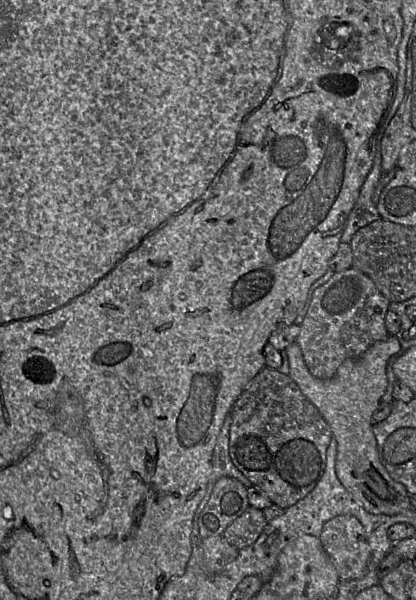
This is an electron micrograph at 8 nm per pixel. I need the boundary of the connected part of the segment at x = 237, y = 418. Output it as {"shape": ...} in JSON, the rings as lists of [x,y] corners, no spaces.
{"shape":[[[265,366],[242,392],[230,415],[231,461],[269,496],[272,504],[285,510],[314,489],[325,471],[326,451],[333,435],[288,374]]]}

